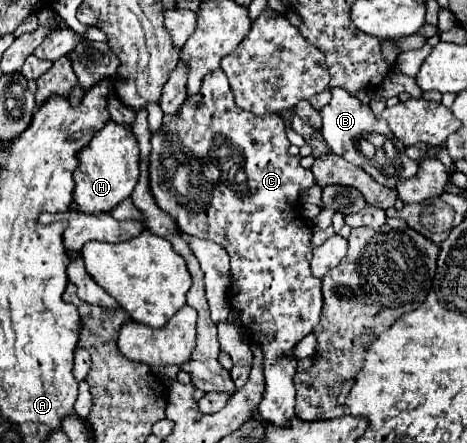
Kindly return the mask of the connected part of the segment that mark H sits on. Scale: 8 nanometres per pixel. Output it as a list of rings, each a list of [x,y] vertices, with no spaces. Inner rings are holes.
[[[107,121],[107,125],[95,133],[91,143],[79,153],[79,167],[75,169],[73,201],[81,213],[107,213],[125,201],[139,179],[139,147],[125,125]]]

